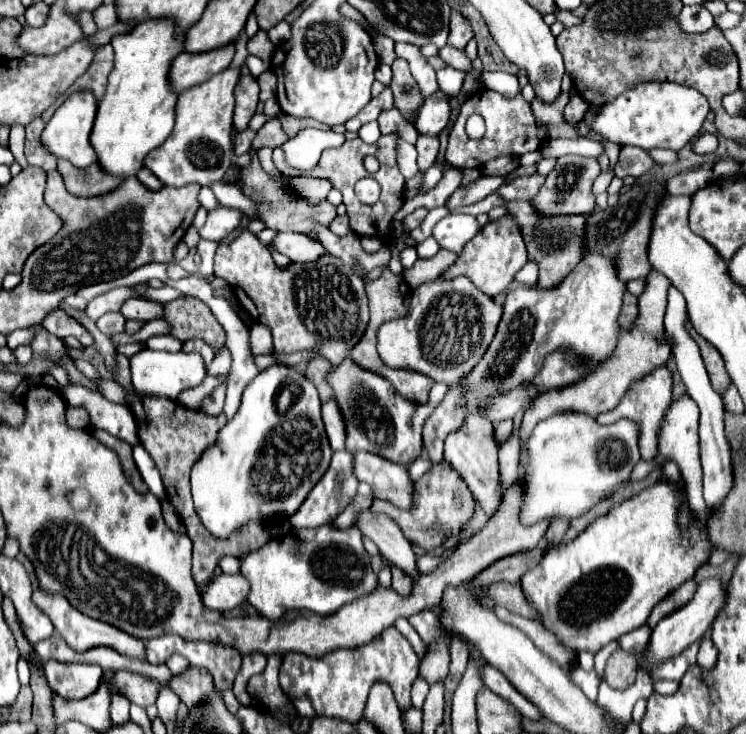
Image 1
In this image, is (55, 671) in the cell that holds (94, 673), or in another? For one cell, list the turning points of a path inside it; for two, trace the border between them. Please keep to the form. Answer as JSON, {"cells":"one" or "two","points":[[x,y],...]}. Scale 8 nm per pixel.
{"cells":"one","points":[[75,671]]}

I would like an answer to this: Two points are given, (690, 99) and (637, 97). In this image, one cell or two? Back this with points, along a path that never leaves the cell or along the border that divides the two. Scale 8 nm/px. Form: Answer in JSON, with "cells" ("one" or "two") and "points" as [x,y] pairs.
{"cells":"one","points":[[664,97]]}

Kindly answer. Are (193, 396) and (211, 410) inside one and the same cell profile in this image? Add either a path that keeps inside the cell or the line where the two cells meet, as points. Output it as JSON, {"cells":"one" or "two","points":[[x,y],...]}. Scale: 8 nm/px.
{"cells":"two","points":[[199,409],[200,404],[204,401],[204,398],[207,398],[218,386],[221,386],[222,384],[226,383]]}

